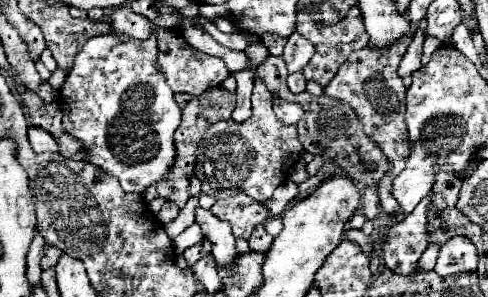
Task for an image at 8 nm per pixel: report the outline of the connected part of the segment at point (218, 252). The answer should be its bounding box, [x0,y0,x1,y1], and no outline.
[195,207,237,277]

